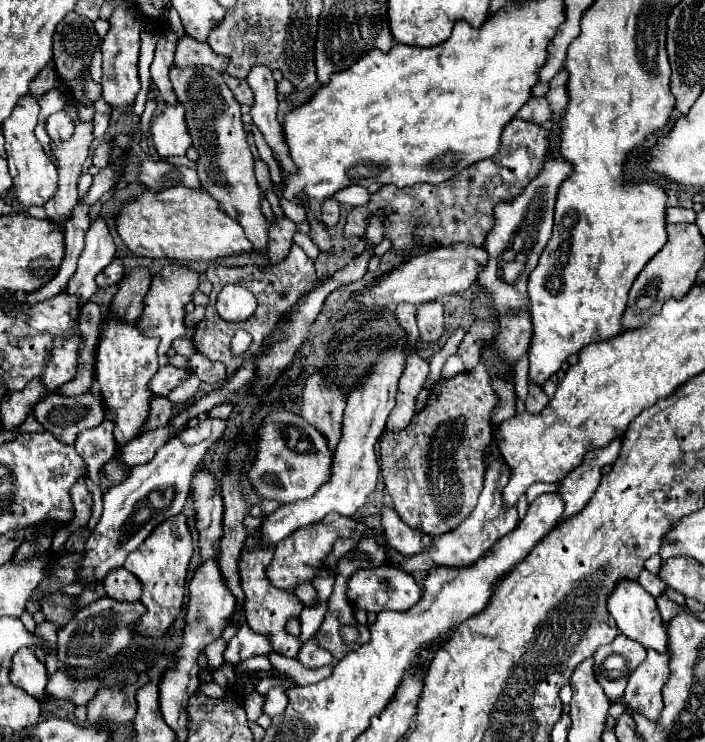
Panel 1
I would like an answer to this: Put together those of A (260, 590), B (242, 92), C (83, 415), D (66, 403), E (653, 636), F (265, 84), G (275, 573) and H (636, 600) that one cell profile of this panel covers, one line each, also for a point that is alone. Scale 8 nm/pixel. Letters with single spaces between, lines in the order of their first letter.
A
B
C D
E H
F
G

